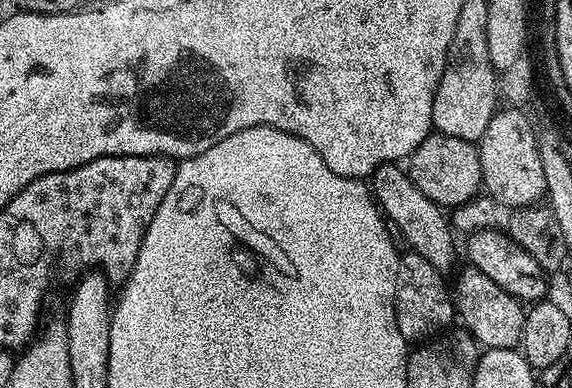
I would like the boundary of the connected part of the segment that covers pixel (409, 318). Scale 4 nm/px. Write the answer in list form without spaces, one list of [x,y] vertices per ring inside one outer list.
[[[406,251],[399,261],[399,286],[395,293],[394,317],[397,318],[397,328],[408,342],[419,342],[445,329],[448,329],[455,320],[455,306],[448,283],[447,286],[442,278],[440,269],[433,267],[425,258],[413,251]]]

